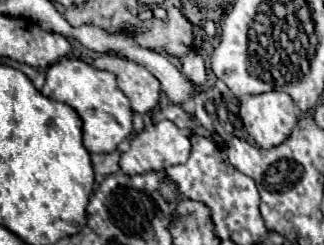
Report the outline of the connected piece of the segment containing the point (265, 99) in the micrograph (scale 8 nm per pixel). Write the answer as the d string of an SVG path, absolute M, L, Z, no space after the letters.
M266 92L246 96L240 102L240 118L244 128L260 148L280 146L298 122L294 100L286 92Z

